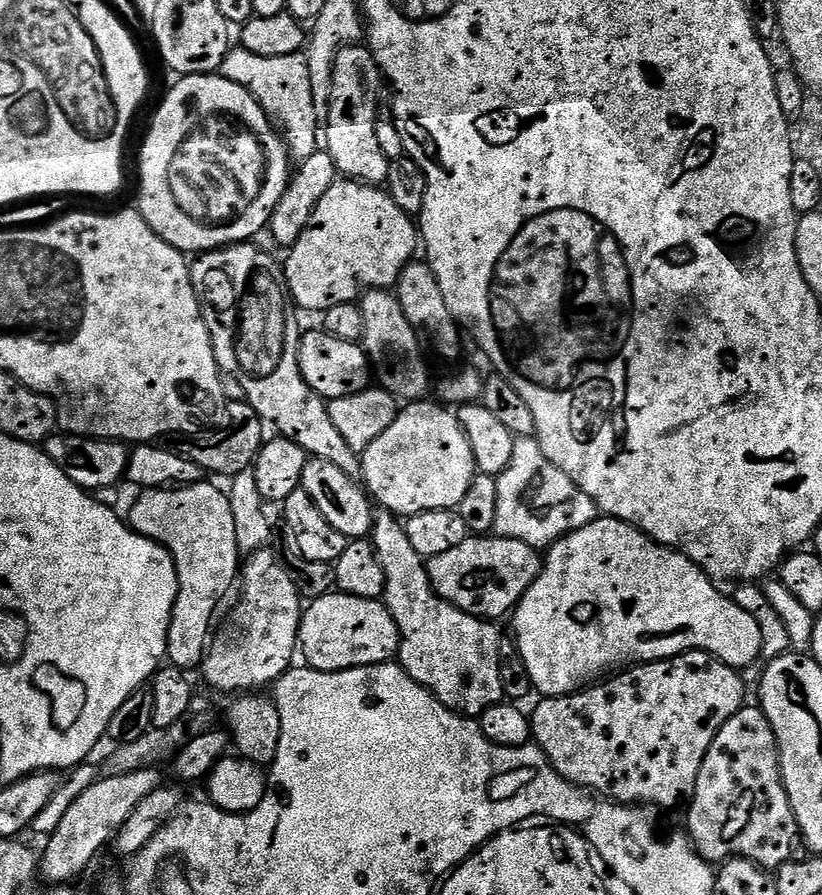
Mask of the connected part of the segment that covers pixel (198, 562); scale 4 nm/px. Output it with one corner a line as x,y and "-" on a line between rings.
201,482
198,484
187,484
185,488
149,488
147,490
141,491
139,493
140,497
137,498
136,501
132,504
132,520
130,519
130,527
133,532
137,532
139,536
148,536
151,540
156,541
157,544
161,544
162,547
168,549
168,553
172,556
172,561
174,562
174,566
176,567
176,577
178,578
178,590
180,591
178,595
176,596
176,601
174,602
174,610
172,611
172,617
170,618
170,630
168,631
168,654
167,659
170,661
171,667
177,669
177,670
189,670
188,668
196,668
199,669
201,665
204,663
204,657
207,653
208,646
210,643
210,637
213,635
214,627
212,628
212,619
216,616
216,607
219,606
220,603
224,600
224,595
227,594
228,591
232,588
232,583
237,583
238,577
241,575
242,572
242,553
240,551
240,548
238,546
238,539
237,539
237,531
234,530
234,517
233,517
233,511
231,510
231,498
229,496
229,493
225,491
223,488
220,489
218,485
216,484
208,484
209,482

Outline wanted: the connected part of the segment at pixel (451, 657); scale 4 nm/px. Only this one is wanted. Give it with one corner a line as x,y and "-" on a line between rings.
380,510
373,515
370,539
386,574
382,599
400,631
400,667
442,706
465,718
480,718
505,699
497,625
458,610
432,589
425,557
414,550
404,524
393,513

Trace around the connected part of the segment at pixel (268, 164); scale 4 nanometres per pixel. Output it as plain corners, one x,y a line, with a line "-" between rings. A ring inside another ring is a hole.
219,74
180,76
177,81
177,84
165,94
164,101
161,102
160,109
157,110
156,117
153,118
152,125
148,128
148,137
145,138
144,145
140,148
140,205
138,205
138,211
144,221
152,227
154,234
158,234
167,244
185,254
214,252
217,248
226,248
230,244
251,241
259,231
271,225
272,215
286,194
294,176
294,164
290,159
285,139
274,127
273,121
264,112
263,106
244,86
228,81

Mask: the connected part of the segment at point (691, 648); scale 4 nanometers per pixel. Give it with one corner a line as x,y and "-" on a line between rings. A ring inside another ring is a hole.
601,515
594,522
574,530
568,536
563,536
547,549
538,578
530,586
530,590
526,590
526,594
510,616
512,632
516,635
515,651
522,658
524,671
528,674
531,687
535,691
537,688
541,692
539,695
544,698
570,696
573,692
579,692
585,686
599,681
613,670
620,670
625,666
651,664
654,660
671,660
673,656
680,656
684,652
709,652
723,664
728,664
737,670
745,670
744,668
750,667
759,658
760,651
764,648
764,632
760,629
759,622
742,605
735,604
728,596
723,596
715,587
719,588
712,577
706,575
694,561
686,558
681,552
675,552
665,544
651,540
646,533
639,532
637,528
626,522
615,520
612,516

